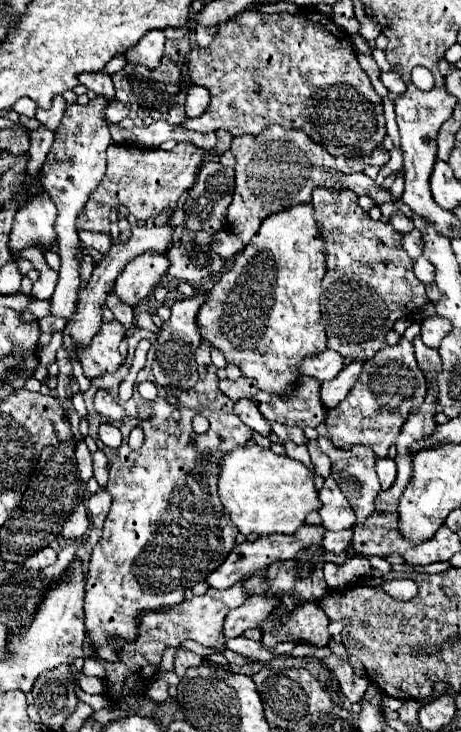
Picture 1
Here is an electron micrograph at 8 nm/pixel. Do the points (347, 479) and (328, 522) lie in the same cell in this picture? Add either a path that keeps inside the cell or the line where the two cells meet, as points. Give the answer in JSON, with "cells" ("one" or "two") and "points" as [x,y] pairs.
{"cells":"two","points":[[331,475],[337,481],[339,488],[343,491],[343,494],[349,501],[350,507],[353,509],[355,517],[355,526]]}

